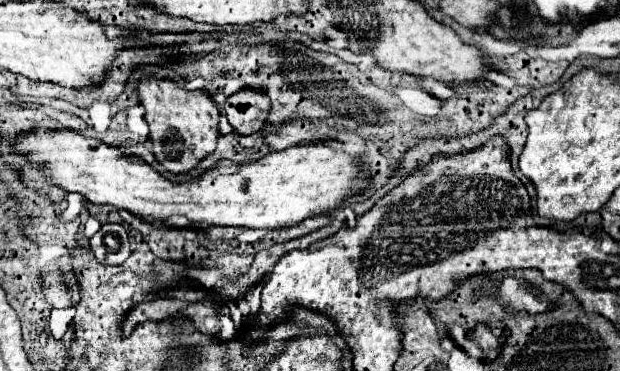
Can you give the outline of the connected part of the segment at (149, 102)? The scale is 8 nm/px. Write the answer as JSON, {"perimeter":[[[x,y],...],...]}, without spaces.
{"perimeter":[[[156,74],[142,76],[136,90],[140,104],[146,110],[154,156],[166,170],[174,174],[188,172],[216,148],[220,112],[208,92],[190,92],[182,86],[182,82],[172,78],[158,78]]]}

